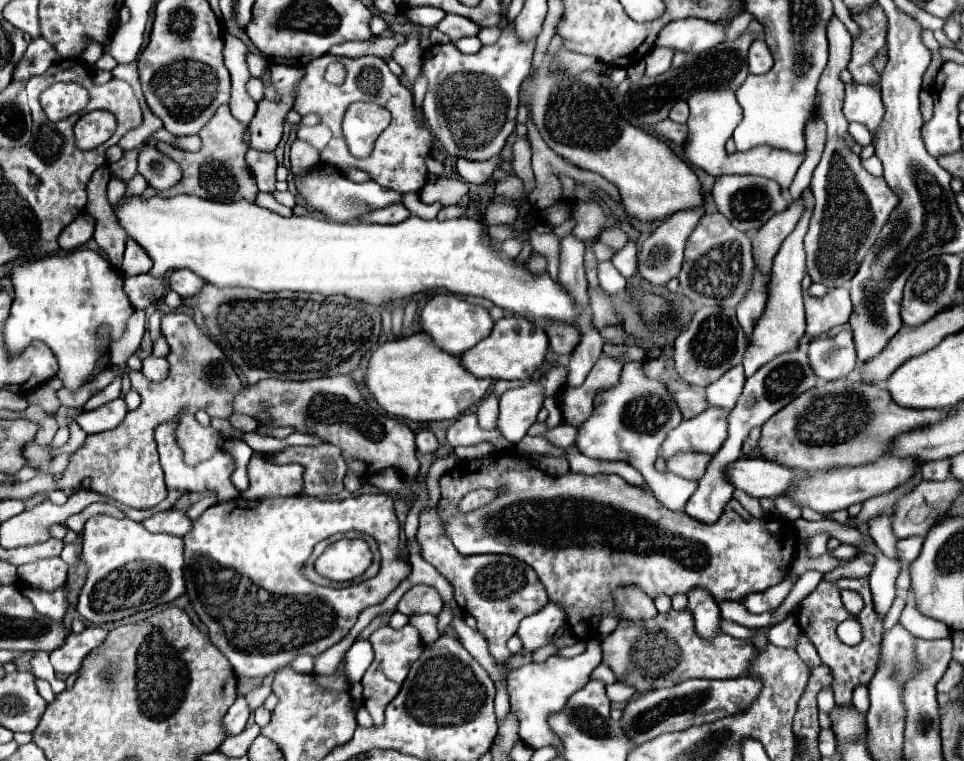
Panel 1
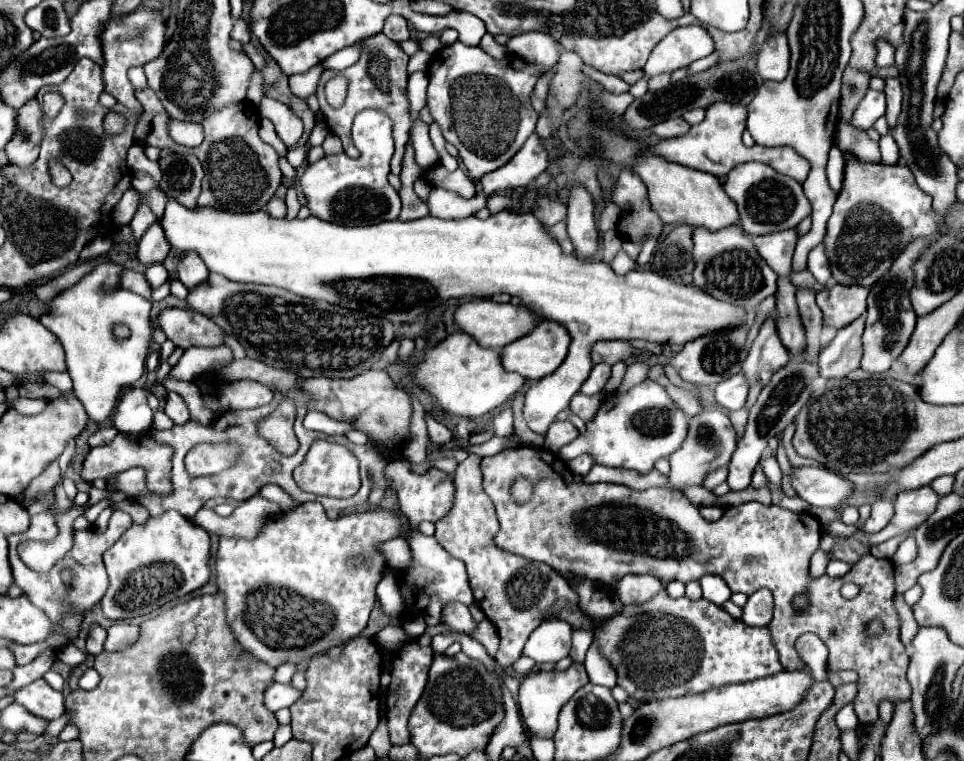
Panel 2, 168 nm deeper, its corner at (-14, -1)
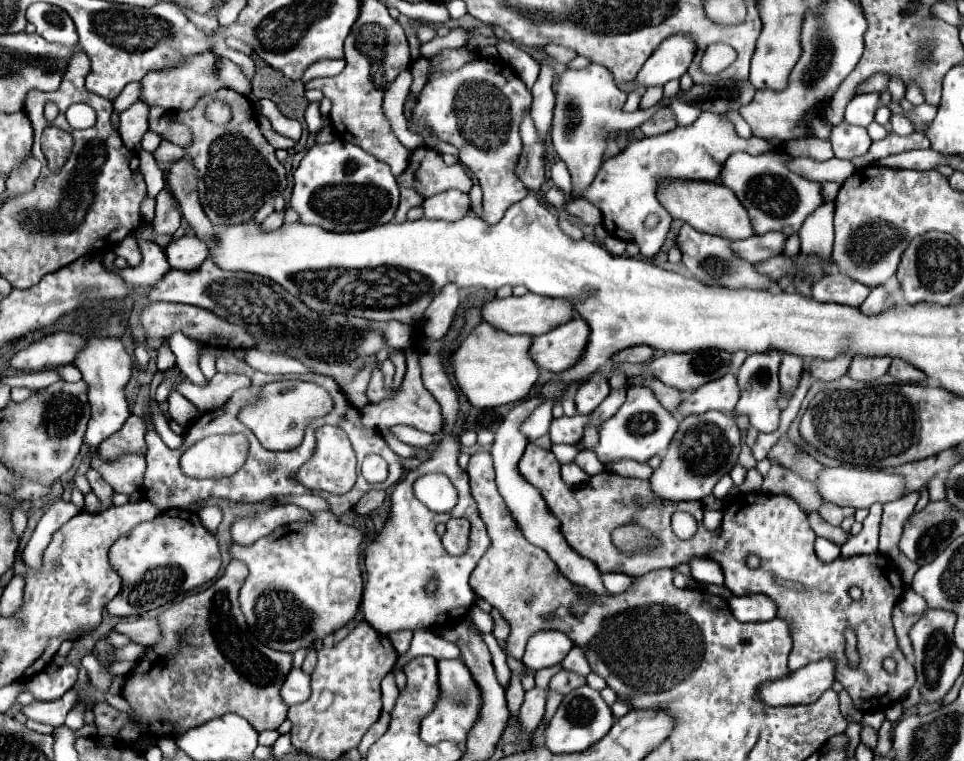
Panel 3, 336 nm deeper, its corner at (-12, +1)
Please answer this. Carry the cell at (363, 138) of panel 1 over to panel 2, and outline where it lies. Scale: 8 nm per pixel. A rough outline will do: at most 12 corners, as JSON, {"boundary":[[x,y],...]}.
{"boundary":[[364,110],[352,136],[360,158],[306,166],[310,214],[344,226],[396,220],[388,182],[390,118]]}

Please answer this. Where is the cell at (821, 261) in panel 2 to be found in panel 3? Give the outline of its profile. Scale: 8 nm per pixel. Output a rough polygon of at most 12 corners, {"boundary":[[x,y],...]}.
{"boundary":[[834,204],[816,208],[800,228],[802,254],[830,258]]}

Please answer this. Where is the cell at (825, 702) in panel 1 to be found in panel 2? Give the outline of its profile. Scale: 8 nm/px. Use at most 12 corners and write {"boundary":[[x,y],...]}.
{"boundary":[[852,704],[836,714],[836,724],[842,732],[856,730],[860,720]]}

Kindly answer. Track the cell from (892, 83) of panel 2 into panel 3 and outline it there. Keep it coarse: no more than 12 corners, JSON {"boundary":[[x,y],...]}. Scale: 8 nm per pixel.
{"boundary":[[904,114],[890,118],[892,132],[912,134],[912,122]]}

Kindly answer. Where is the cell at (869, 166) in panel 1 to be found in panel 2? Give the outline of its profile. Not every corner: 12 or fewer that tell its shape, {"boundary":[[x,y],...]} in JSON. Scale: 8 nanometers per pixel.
{"boundary":[[839,122],[834,142],[865,162],[881,162],[878,142]]}

